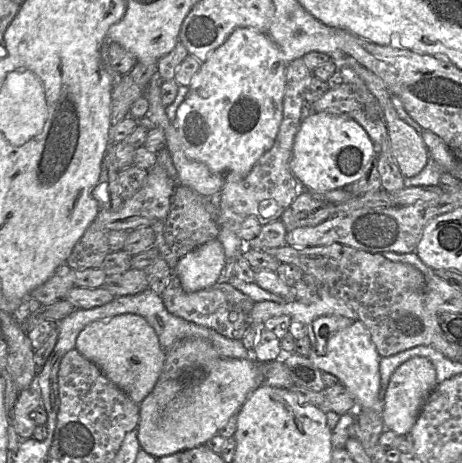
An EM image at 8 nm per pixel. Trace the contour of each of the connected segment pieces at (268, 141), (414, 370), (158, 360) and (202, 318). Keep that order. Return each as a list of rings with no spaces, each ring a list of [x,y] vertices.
[[[238,28],[201,65],[191,80],[188,93],[178,107],[174,126],[186,156],[205,164],[212,172],[247,175],[257,161],[273,146],[282,121],[286,63],[268,33]]]
[[[416,356],[400,365],[390,377],[383,398],[381,416],[385,428],[398,435],[409,435],[423,404],[437,385],[436,370],[429,359]]]
[[[121,314],[90,323],[79,333],[75,349],[95,363],[113,384],[138,405],[161,378],[166,357],[154,329],[146,319],[136,314]]]
[[[174,274],[161,297],[167,311],[174,316],[210,328],[232,340],[243,339],[246,331],[251,326],[250,313],[255,302],[227,282],[219,282],[197,292],[186,292],[182,288],[180,280]]]

